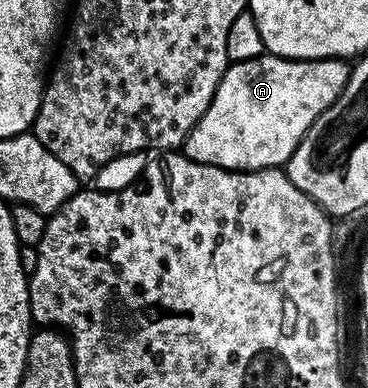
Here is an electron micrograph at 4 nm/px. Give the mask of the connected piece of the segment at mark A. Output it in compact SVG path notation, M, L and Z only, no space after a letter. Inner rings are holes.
M263 54L231 63L200 122L188 134L184 154L190 160L231 170L277 168L296 150L304 134L340 98L351 65L342 58L285 60Z

